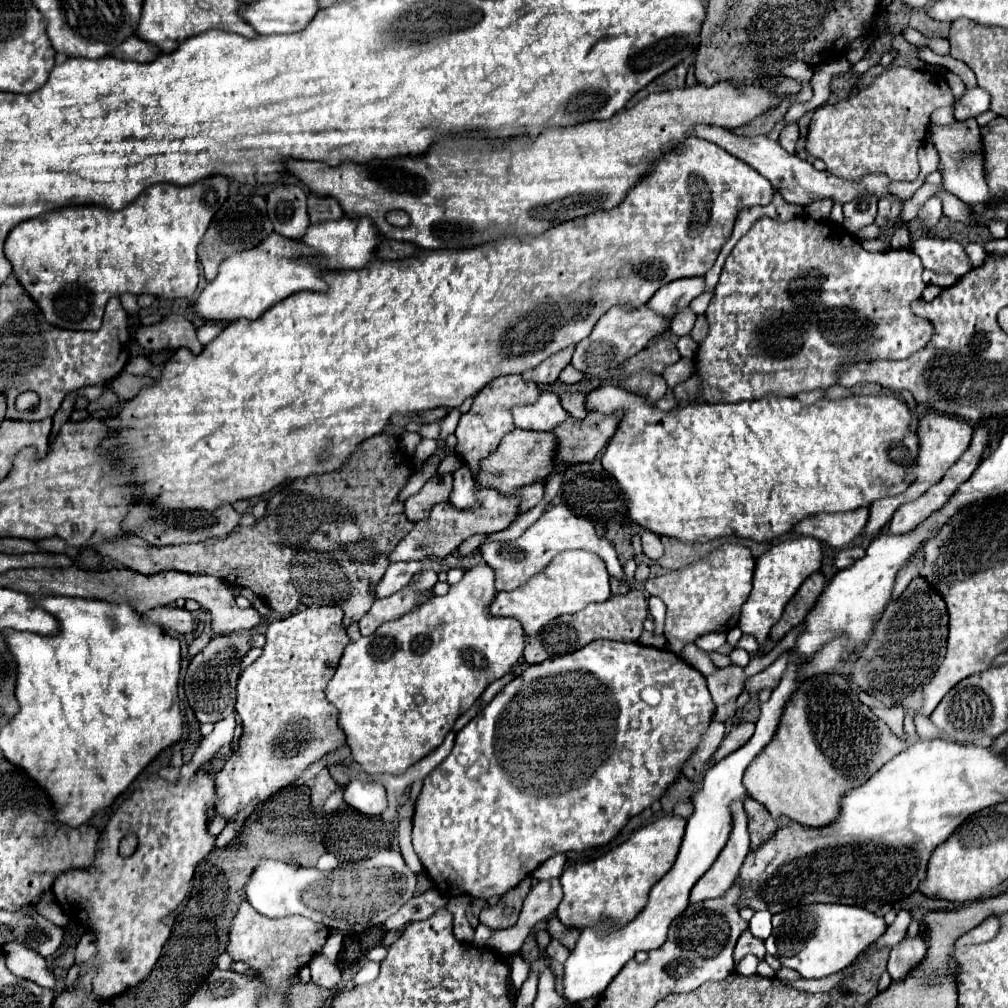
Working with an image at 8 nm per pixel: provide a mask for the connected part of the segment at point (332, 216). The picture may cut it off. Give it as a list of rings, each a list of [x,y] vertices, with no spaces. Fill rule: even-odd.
[[[309,194],[309,218],[311,220],[341,220],[343,210],[331,198],[317,198]]]

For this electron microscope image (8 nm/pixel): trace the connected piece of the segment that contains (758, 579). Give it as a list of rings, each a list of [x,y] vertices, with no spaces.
[[[795,536],[795,538],[789,538],[785,542],[771,546],[769,550],[765,550],[757,558],[755,576],[753,576],[753,592],[751,592],[749,600],[743,604],[739,628],[745,634],[755,636],[757,642],[763,644],[767,640],[773,624],[779,622],[785,604],[799,590],[803,580],[821,568],[821,558],[823,558],[821,542],[813,536]]]

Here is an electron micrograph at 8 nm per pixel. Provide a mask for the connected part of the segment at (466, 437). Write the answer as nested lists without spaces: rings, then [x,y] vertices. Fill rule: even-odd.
[[[499,376],[495,378],[491,384],[487,384],[479,396],[475,396],[473,406],[467,414],[461,416],[459,426],[455,430],[457,436],[457,454],[463,456],[463,460],[467,462],[467,466],[471,468],[471,472],[477,472],[477,464],[483,456],[487,456],[489,452],[493,452],[501,438],[515,430],[513,418],[511,418],[511,408],[513,406],[521,406],[521,404],[531,404],[535,402],[539,396],[539,388],[533,382],[525,382],[521,376]]]

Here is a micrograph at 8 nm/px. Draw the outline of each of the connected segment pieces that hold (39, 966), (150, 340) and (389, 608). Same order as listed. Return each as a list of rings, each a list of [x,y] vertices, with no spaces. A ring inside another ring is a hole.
[[[19,942],[5,944],[3,954],[7,960],[7,968],[13,974],[17,974],[19,978],[29,978],[29,980],[33,980],[41,986],[47,986],[47,988],[55,986],[55,978],[51,976],[47,962],[41,954],[23,948]]]
[[[175,314],[153,326],[139,326],[135,338],[149,350],[177,350],[181,346],[189,348],[193,354],[203,350],[203,344],[197,340],[197,328],[187,318]]]
[[[423,570],[415,582],[407,584],[393,596],[385,600],[375,600],[371,610],[359,620],[361,636],[371,636],[383,622],[397,620],[415,610],[423,602],[423,596],[429,590],[433,590],[435,584],[437,584],[437,574],[433,570]]]

